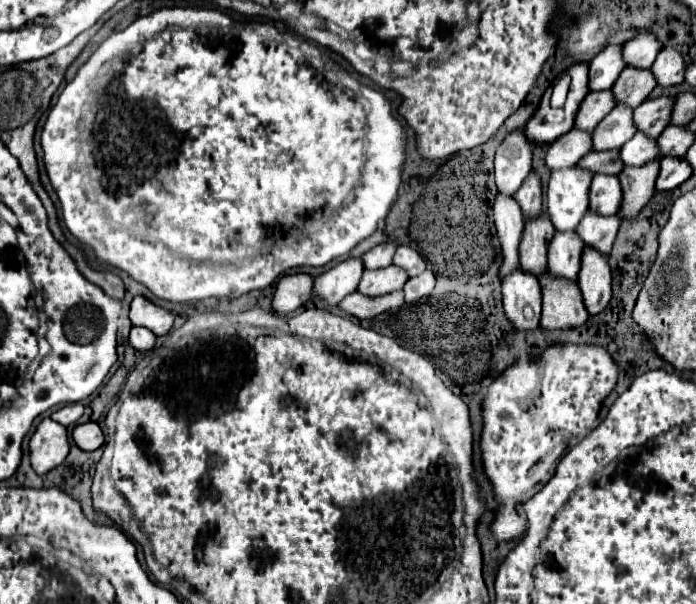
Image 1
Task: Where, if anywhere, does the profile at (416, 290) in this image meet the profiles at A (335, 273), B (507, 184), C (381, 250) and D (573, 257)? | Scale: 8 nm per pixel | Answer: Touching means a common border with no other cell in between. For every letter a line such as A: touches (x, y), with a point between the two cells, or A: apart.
A: apart
B: apart
C: apart
D: apart

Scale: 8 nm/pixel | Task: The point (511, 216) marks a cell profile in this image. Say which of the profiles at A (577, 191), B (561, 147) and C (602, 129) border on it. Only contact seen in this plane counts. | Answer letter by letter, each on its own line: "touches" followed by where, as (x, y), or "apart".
A: apart
B: apart
C: apart

